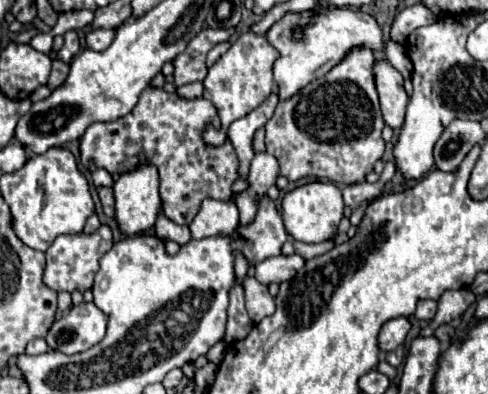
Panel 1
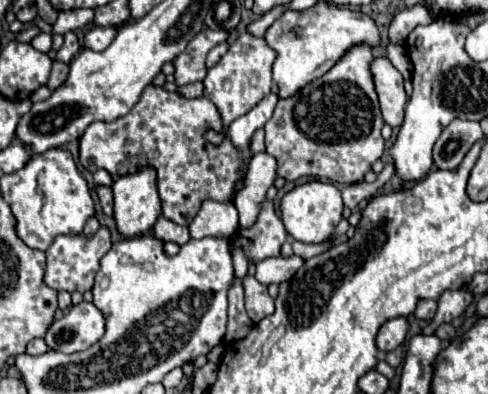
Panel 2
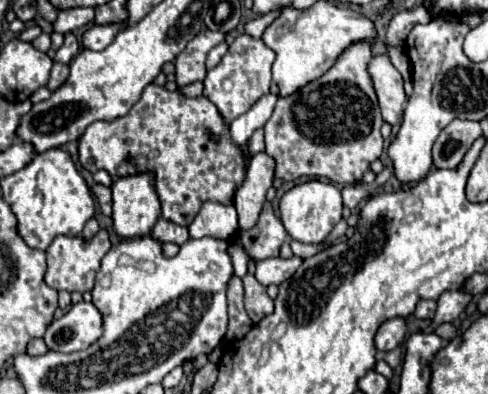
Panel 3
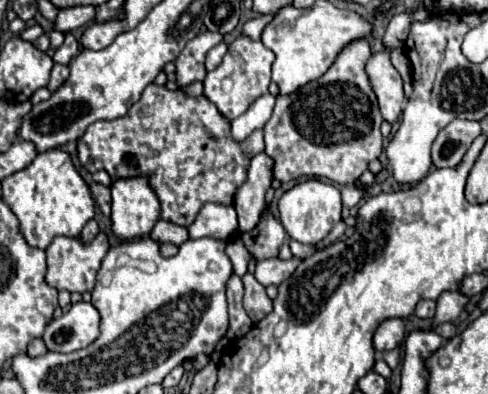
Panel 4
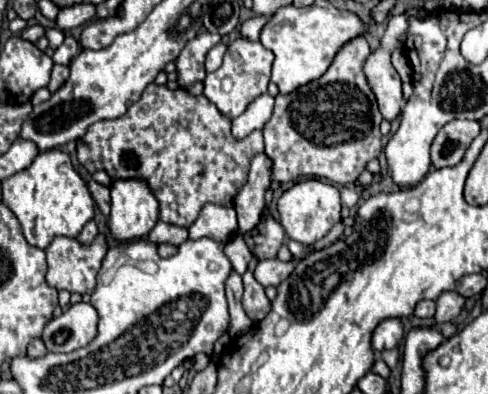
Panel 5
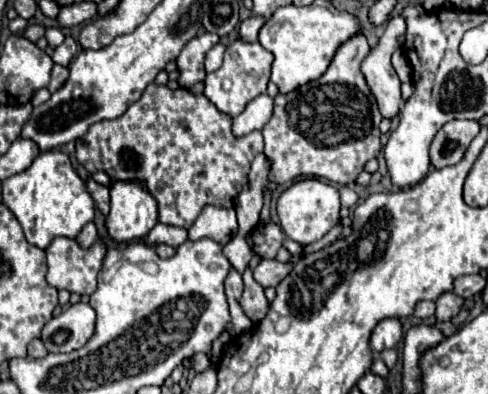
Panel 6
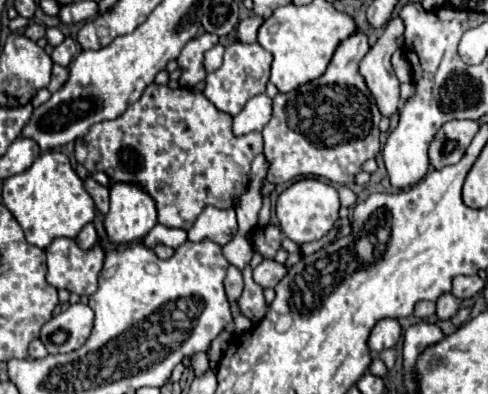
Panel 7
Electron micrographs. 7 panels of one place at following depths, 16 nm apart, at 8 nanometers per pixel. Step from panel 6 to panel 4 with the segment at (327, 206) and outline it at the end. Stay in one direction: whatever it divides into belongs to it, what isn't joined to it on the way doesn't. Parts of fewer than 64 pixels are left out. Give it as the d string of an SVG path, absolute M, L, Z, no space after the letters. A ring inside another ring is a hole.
M308 180L284 192L284 196L278 202L278 210L280 210L280 222L284 224L284 230L292 240L298 240L302 244L318 244L328 236L332 226L342 220L340 190L320 180Z

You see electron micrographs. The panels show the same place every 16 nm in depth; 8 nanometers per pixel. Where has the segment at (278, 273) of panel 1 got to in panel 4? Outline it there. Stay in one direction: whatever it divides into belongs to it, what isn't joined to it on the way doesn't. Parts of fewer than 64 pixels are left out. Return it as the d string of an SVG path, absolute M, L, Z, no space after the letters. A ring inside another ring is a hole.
M268 258L268 260L260 260L256 264L256 280L262 286L270 286L270 284L282 284L284 280L288 280L288 276L294 274L294 270L298 268L300 258L290 258L290 260L280 260L280 258Z

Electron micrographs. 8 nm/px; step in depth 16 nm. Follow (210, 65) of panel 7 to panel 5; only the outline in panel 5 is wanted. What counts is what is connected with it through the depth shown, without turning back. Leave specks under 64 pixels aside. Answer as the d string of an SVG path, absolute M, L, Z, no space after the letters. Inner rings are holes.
M220 42L220 44L216 44L216 46L206 54L206 70L208 70L208 72L216 70L216 68L222 64L224 52L226 52L226 44Z

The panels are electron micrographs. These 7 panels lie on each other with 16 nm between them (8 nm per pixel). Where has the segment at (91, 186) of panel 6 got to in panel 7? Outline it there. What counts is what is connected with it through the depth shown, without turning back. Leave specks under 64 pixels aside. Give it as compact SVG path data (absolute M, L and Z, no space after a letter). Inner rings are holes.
M86 178L84 180L84 186L88 190L88 194L92 196L92 200L96 202L96 208L102 212L102 214L108 214L108 204L110 204L110 192L106 186L94 182L92 178Z

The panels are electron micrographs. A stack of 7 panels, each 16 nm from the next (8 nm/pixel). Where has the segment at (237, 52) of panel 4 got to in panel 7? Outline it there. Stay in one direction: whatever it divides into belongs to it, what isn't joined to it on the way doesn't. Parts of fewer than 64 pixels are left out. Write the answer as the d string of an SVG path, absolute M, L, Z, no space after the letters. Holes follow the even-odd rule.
M240 40L232 42L226 52L224 52L224 64L206 76L206 88L204 96L222 112L236 116L240 114L240 108L252 98L262 92L266 92L266 84L270 78L270 64L272 64L272 54L260 48L258 42L254 44L244 44Z

